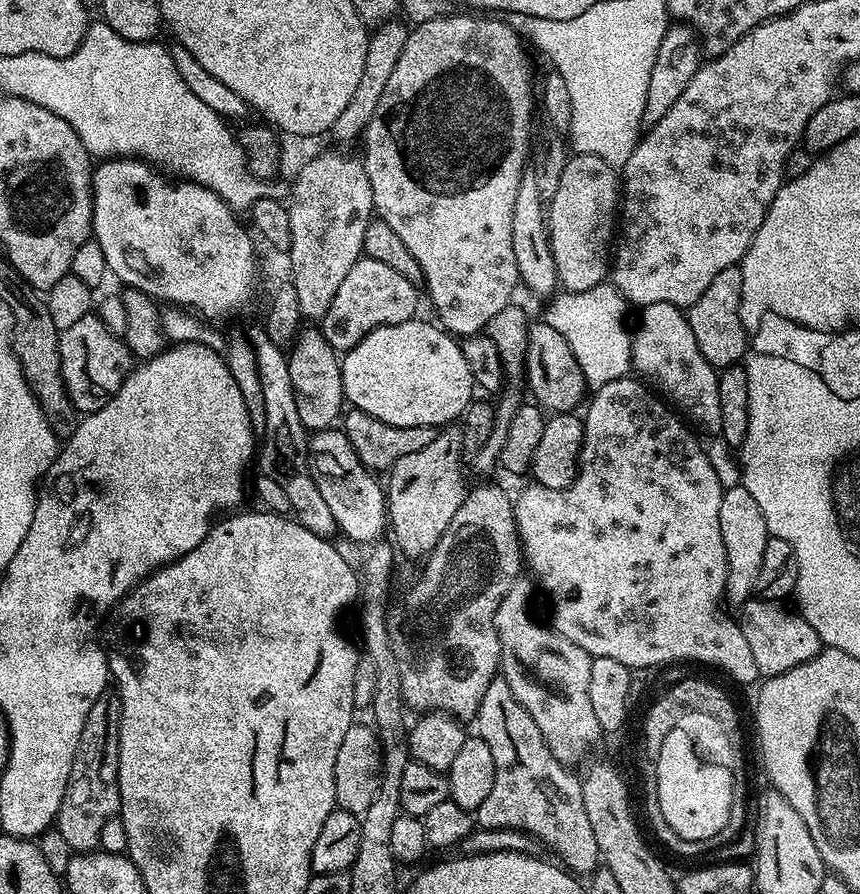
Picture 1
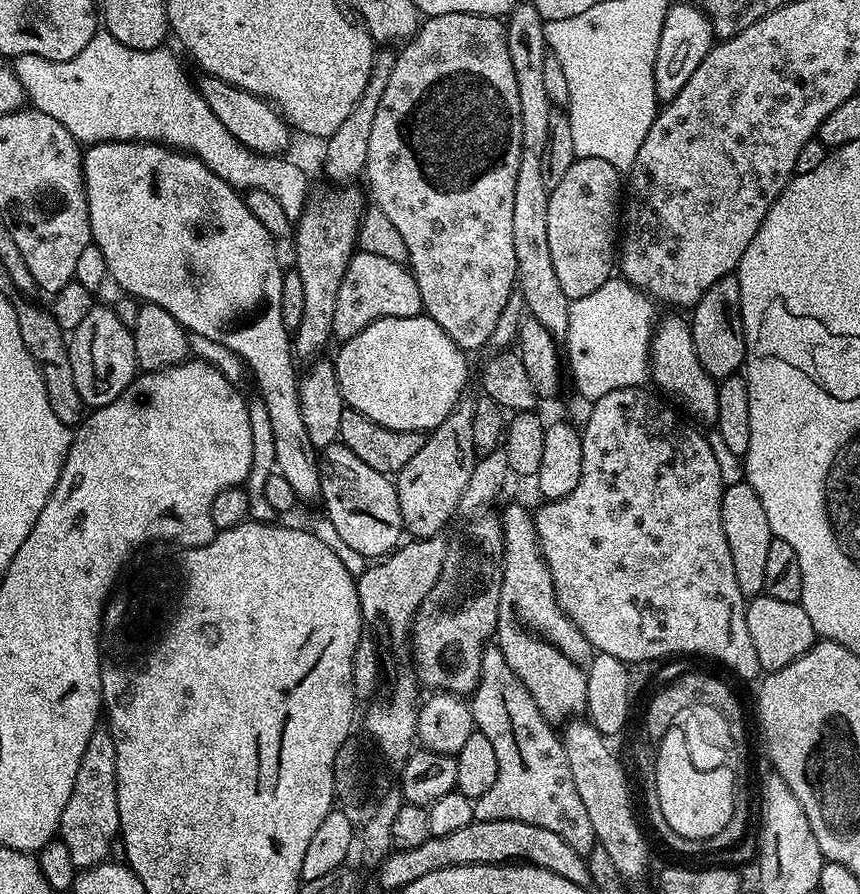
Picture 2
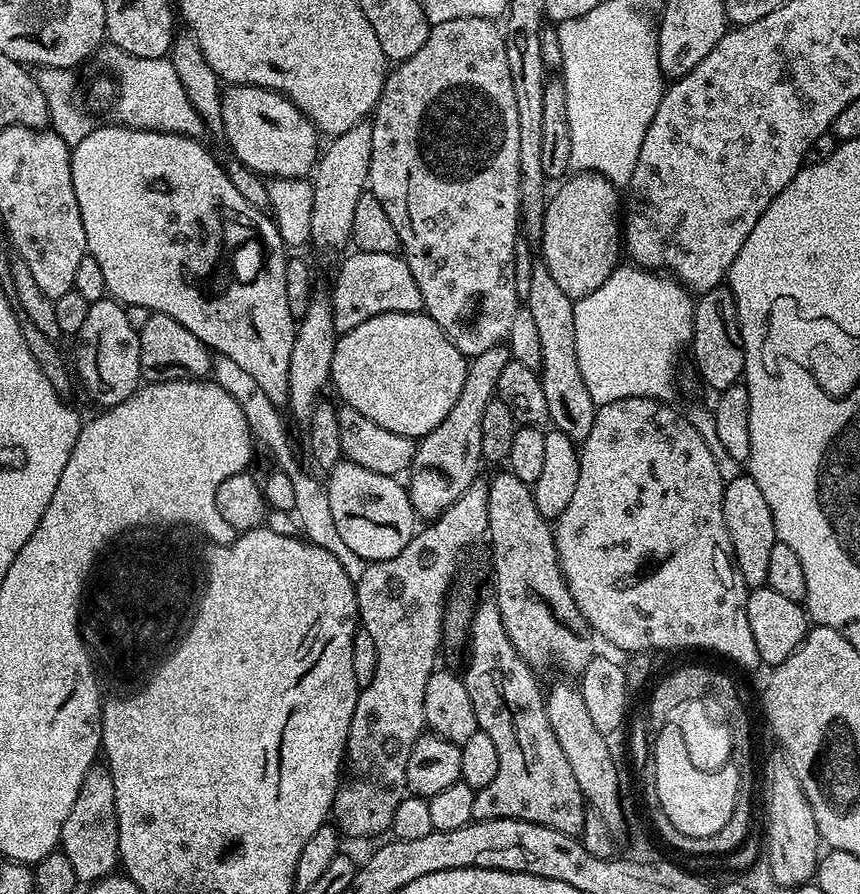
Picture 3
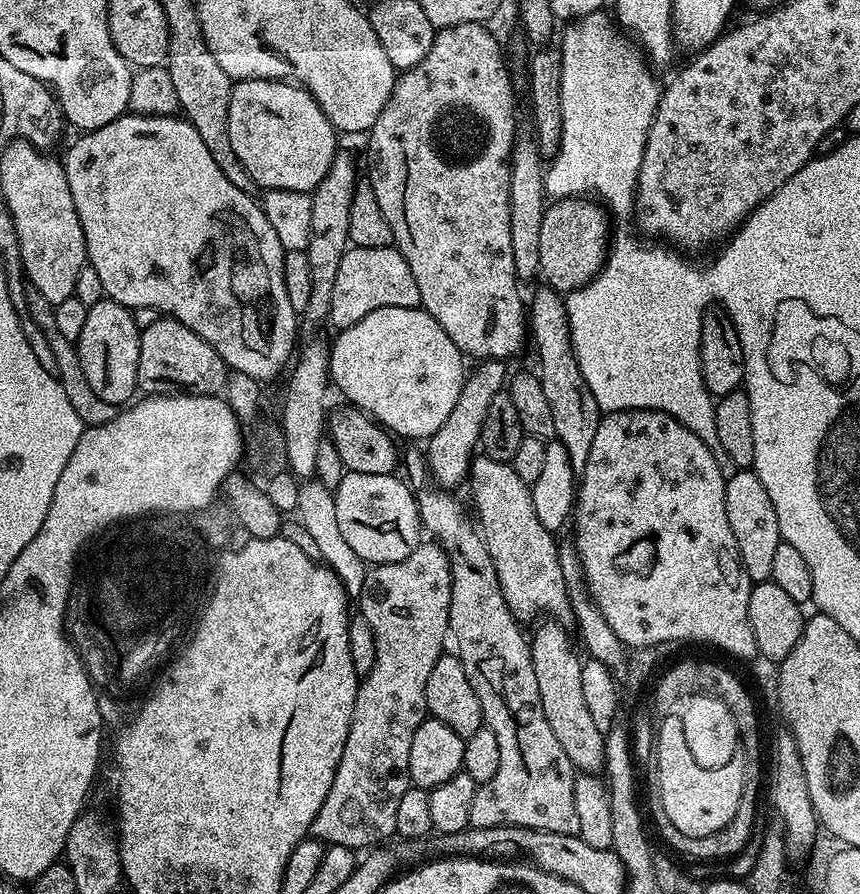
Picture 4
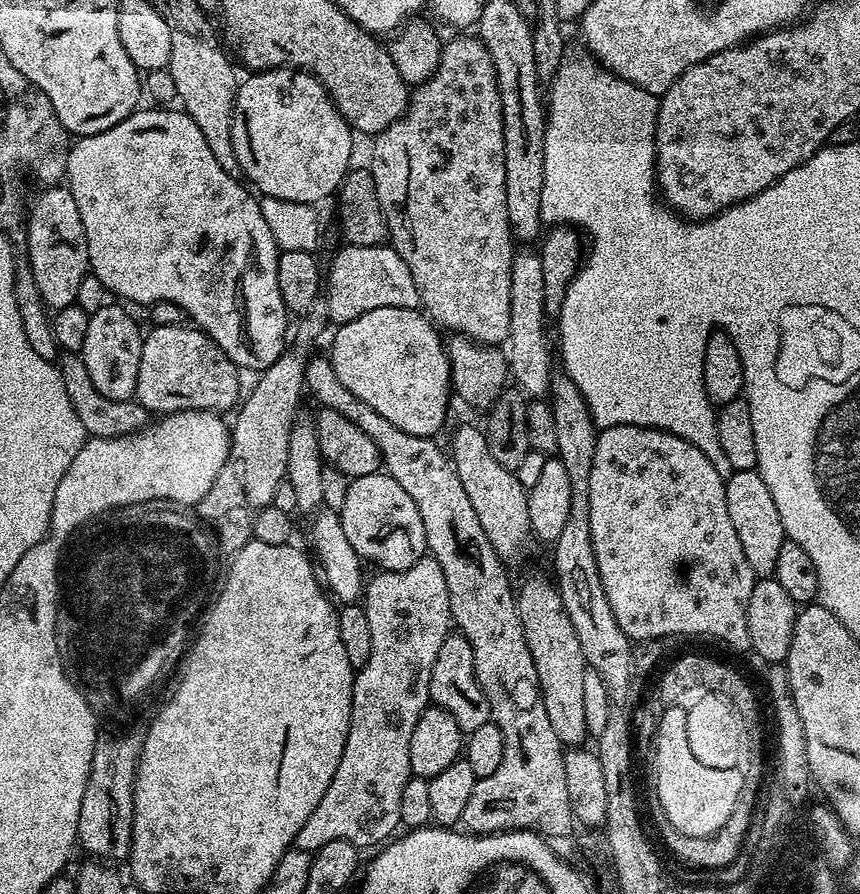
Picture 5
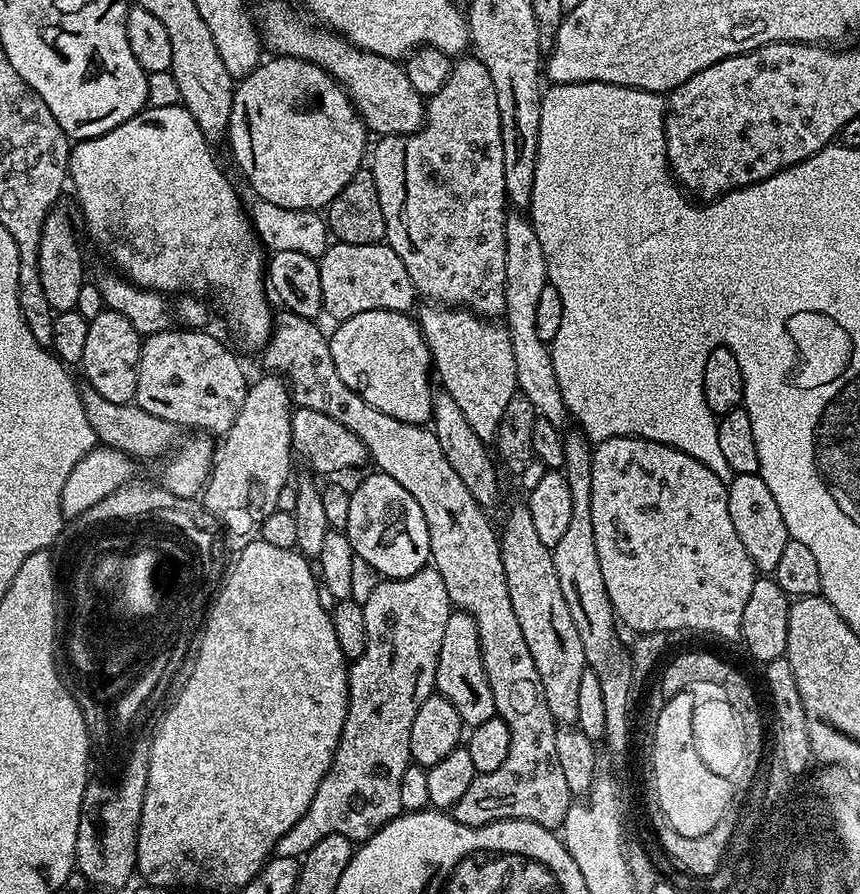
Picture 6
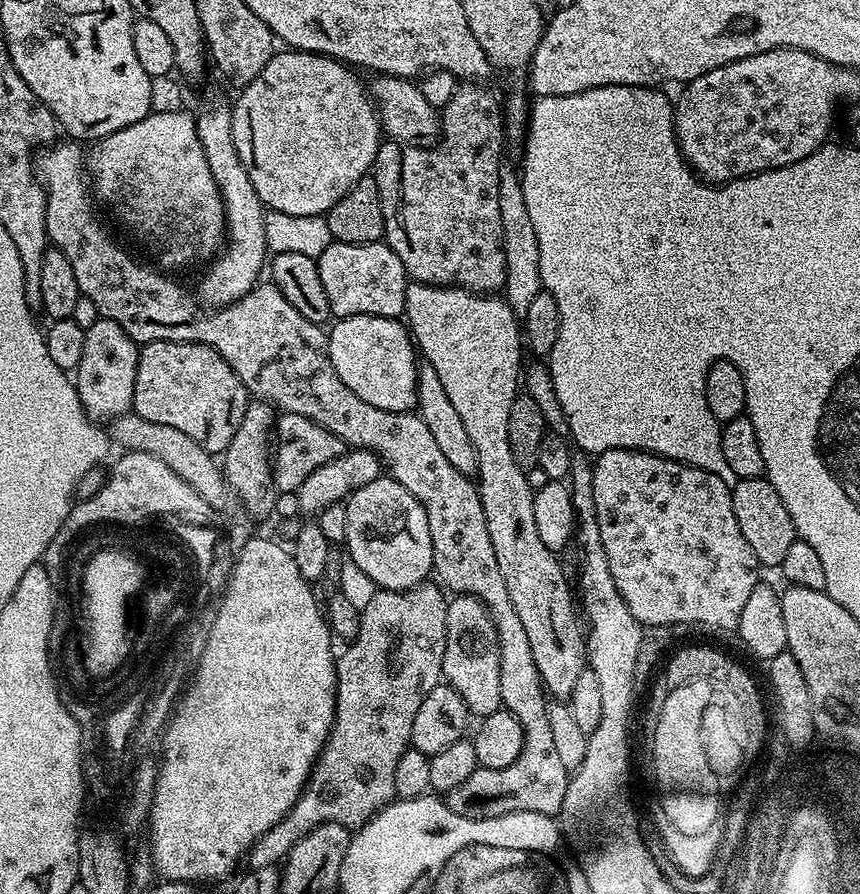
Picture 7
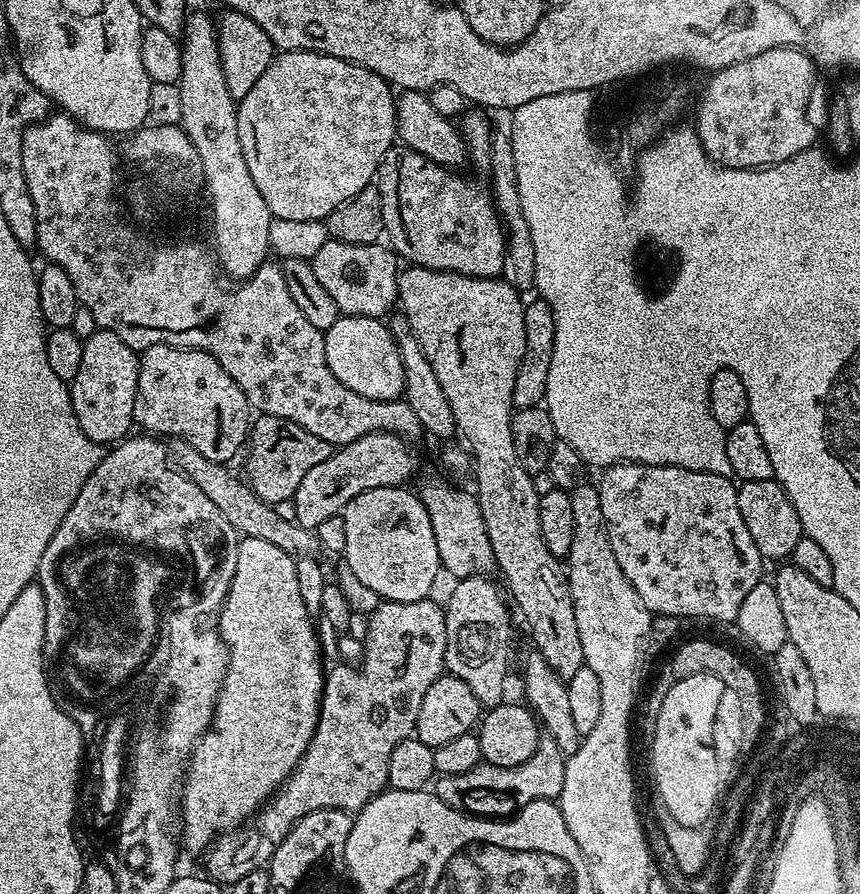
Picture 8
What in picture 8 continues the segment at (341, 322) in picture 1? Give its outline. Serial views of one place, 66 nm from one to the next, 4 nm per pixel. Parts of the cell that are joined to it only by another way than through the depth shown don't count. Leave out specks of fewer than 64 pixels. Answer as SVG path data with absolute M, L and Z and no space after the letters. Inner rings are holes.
M329 238L322 246L322 250L312 253L310 263L318 282L322 282L322 287L329 292L330 298L334 298L341 314L369 316L378 320L387 317L393 311L392 307L397 307L400 294L398 278L402 268L391 247L380 242L343 244Z

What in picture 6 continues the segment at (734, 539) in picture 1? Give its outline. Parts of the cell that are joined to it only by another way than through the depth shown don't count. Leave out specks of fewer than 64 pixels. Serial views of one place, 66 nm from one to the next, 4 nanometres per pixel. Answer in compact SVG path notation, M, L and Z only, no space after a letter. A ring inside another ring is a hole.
M759 474L733 475L727 485L730 522L734 522L734 530L738 530L738 539L742 541L742 546L746 546L746 554L750 554L757 573L775 573L790 537L786 522L782 522L782 510L778 510L778 502L774 502L774 494L770 494L770 486L766 486Z

